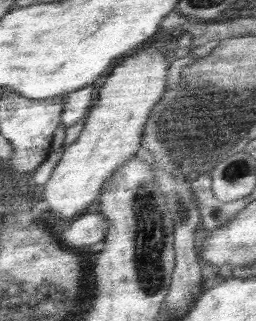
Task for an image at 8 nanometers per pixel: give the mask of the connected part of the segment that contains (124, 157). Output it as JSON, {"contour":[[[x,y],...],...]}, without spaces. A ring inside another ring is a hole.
{"contour":[[[152,44],[136,50],[136,54],[130,54],[128,58],[122,59],[114,66],[100,88],[98,99],[94,100],[95,104],[89,107],[80,137],[74,144],[65,148],[64,155],[56,166],[53,176],[48,179],[46,184],[43,184],[45,189],[42,192],[41,206],[45,211],[50,211],[65,219],[78,216],[94,208],[104,190],[104,182],[107,182],[108,178],[112,178],[121,167],[132,161],[138,152],[143,152],[141,145],[146,121],[151,117],[152,108],[161,101],[166,92],[169,68],[171,68],[171,64],[166,61],[166,56]]]}

